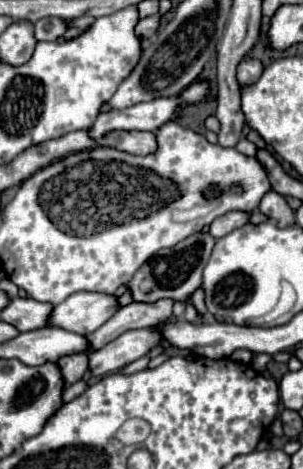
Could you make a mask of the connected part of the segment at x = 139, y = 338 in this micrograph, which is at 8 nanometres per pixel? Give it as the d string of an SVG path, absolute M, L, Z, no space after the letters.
M154 328L128 330L116 340L108 342L104 348L94 350L88 356L88 368L92 376L104 376L110 372L118 372L126 364L146 356L150 348L160 344L160 334Z

